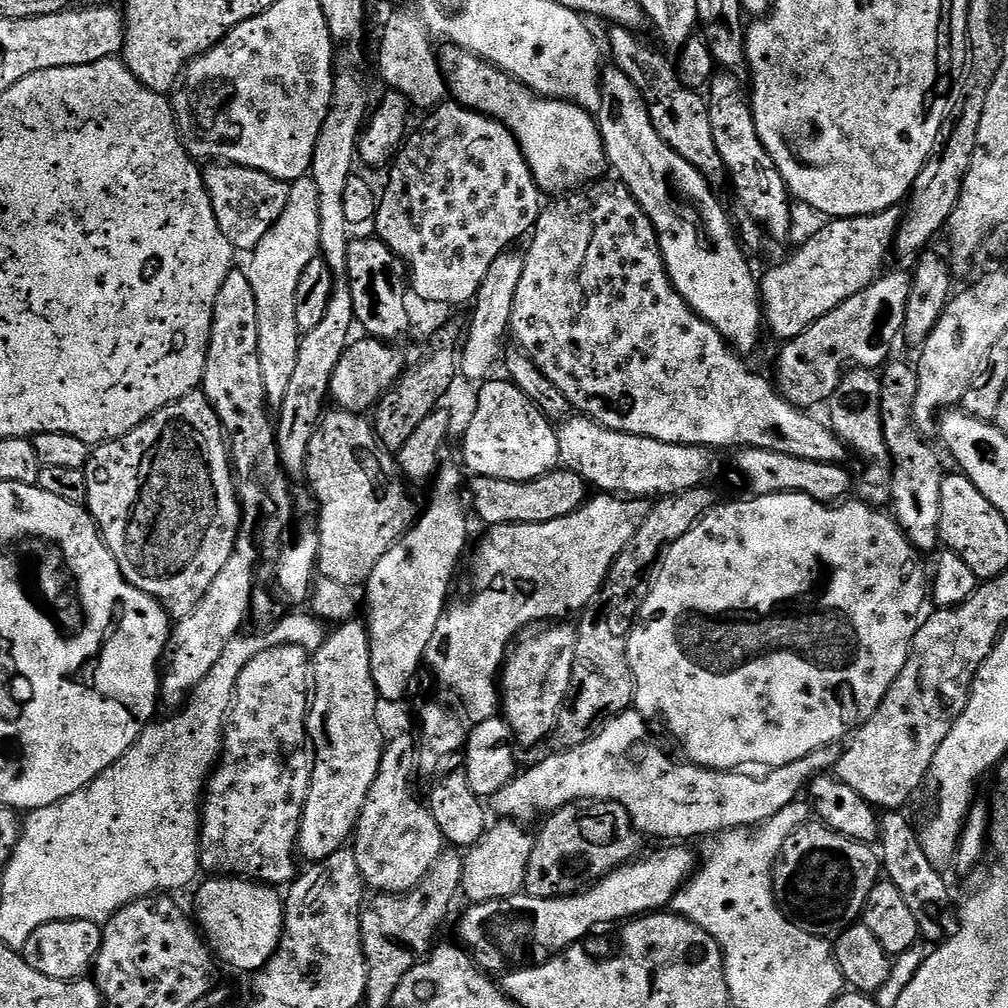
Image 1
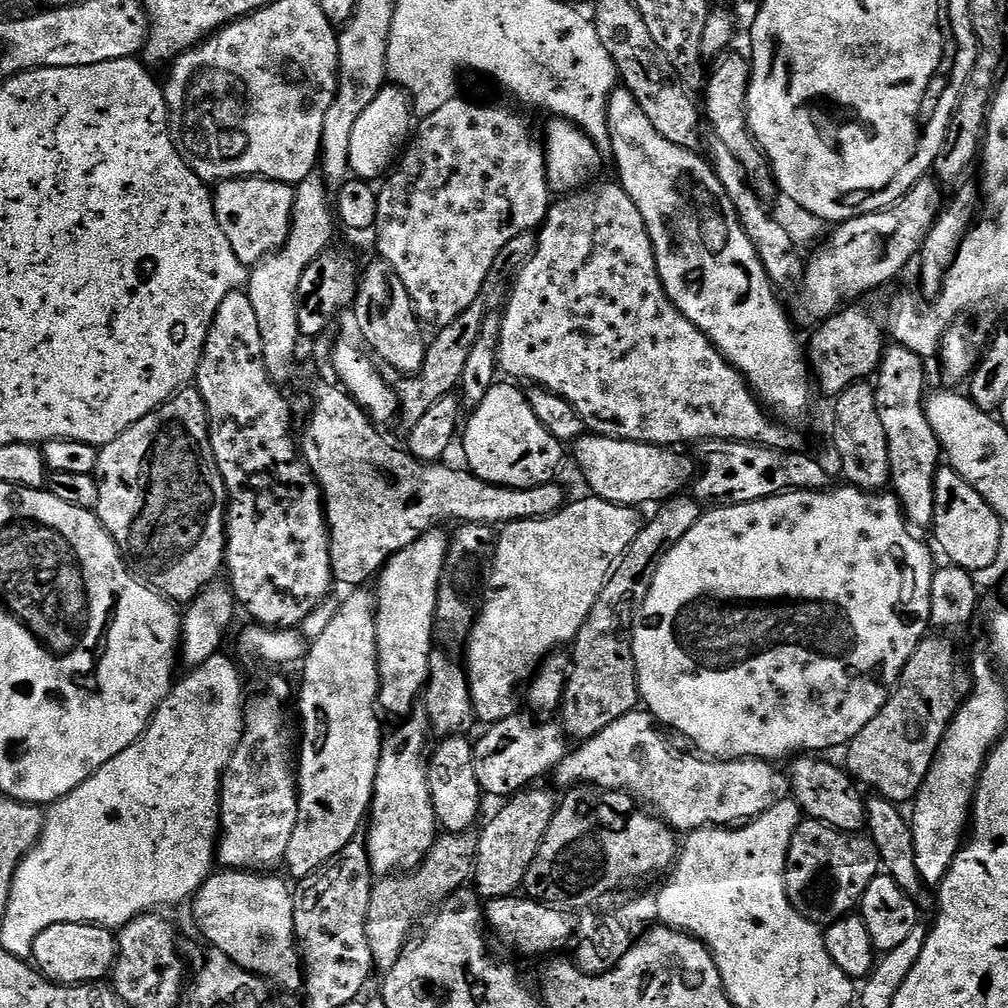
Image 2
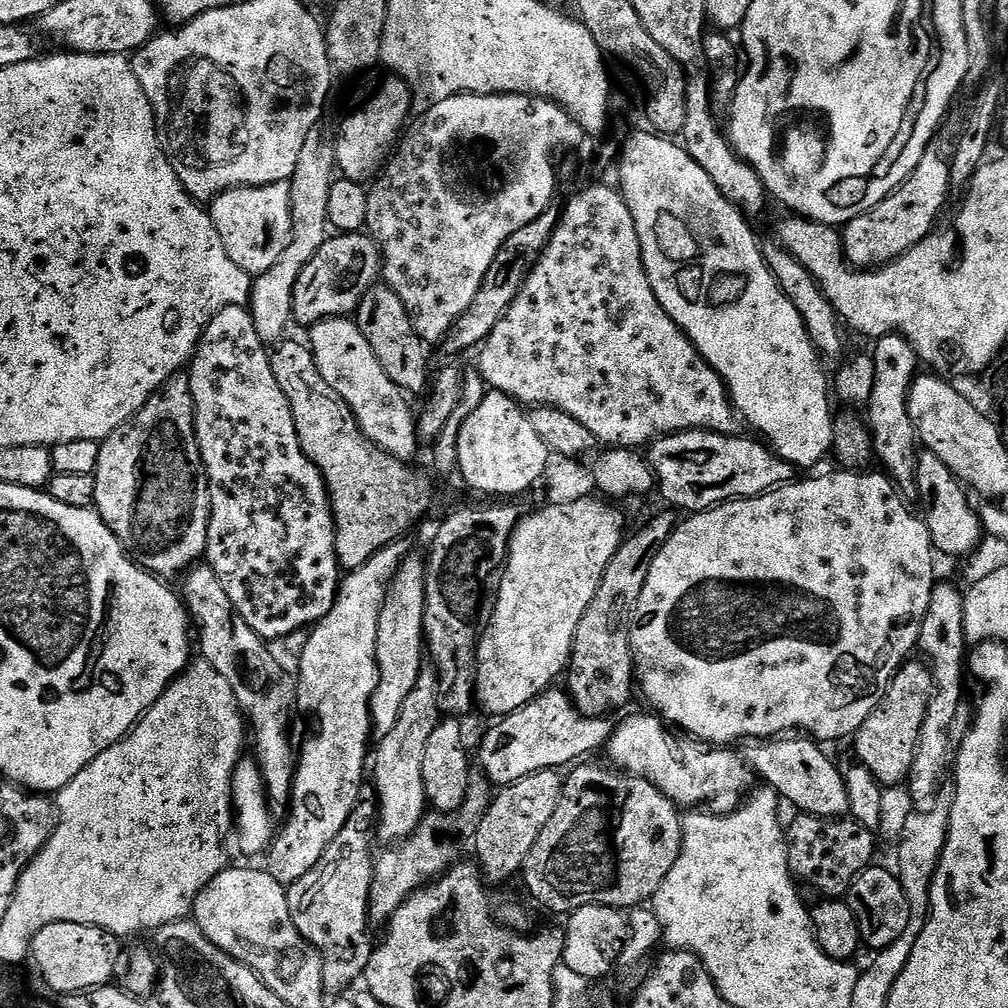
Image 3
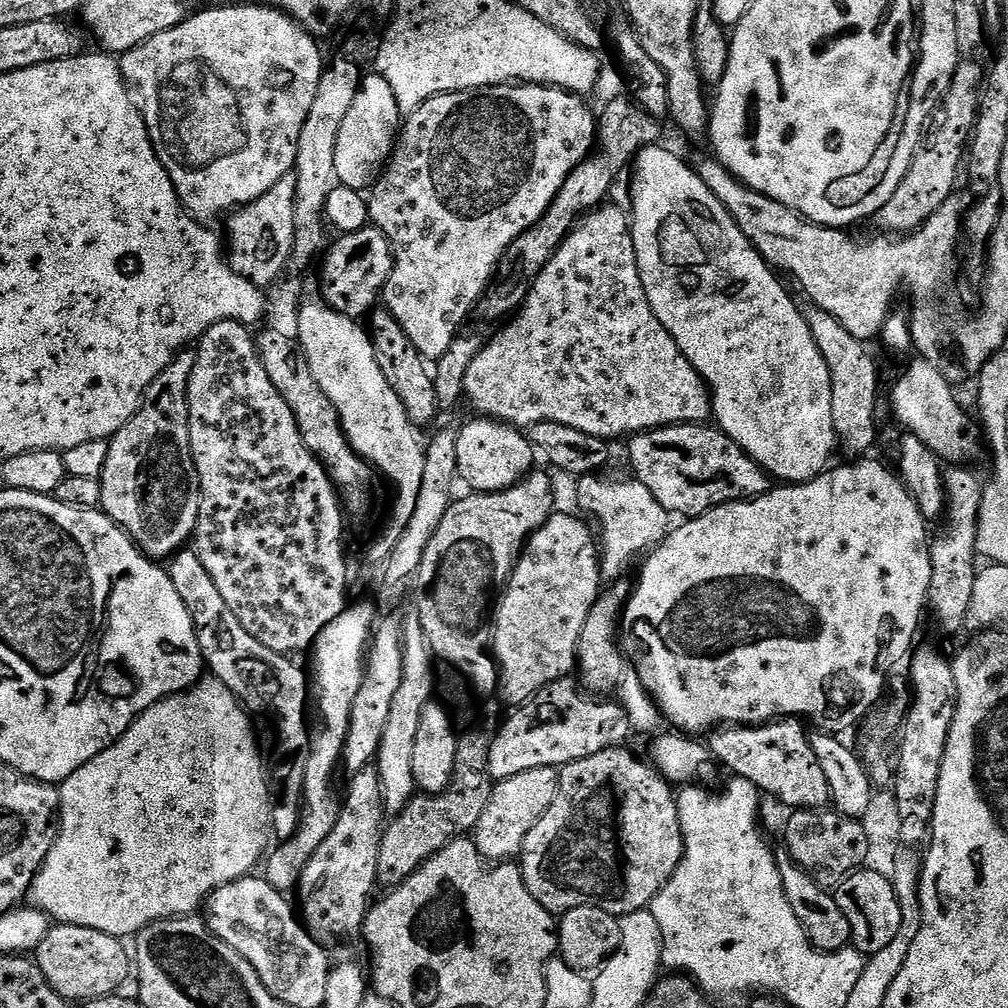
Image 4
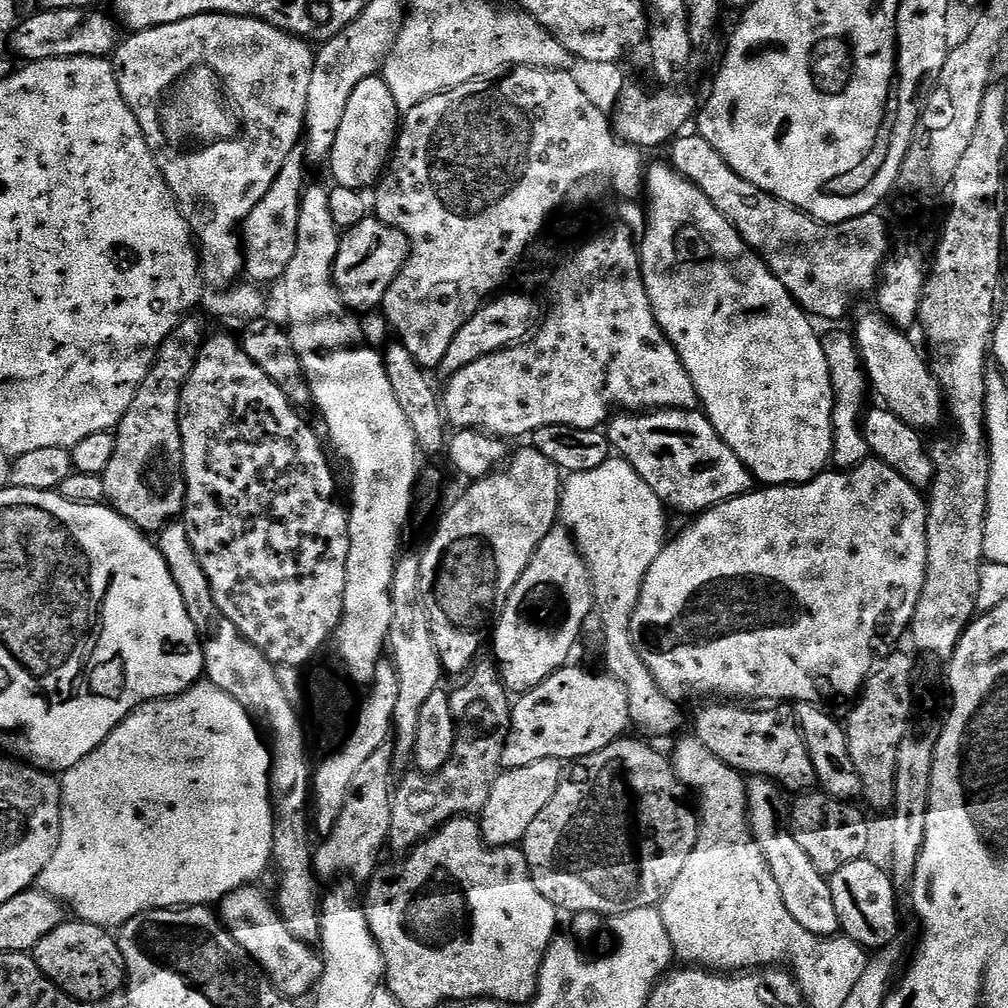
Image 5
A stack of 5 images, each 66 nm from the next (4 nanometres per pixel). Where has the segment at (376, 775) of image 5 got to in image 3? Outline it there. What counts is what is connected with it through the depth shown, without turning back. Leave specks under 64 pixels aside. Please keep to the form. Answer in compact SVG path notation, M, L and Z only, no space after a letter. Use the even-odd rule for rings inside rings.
M364 798L354 806L349 821L346 822L334 842L326 847L326 852L318 860L318 864L300 881L287 885L287 895L294 926L304 940L312 945L324 957L324 987L329 993L340 994L351 986L355 980L363 977L368 969L368 959L374 951L374 940L368 937L370 921L368 919L368 895L370 882L374 874L374 851L372 839L378 836L378 804L375 799Z

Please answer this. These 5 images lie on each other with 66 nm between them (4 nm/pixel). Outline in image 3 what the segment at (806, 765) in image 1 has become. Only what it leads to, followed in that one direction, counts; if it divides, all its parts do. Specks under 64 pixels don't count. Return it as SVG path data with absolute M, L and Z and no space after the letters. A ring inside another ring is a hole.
M651 715L632 716L615 725L606 745L606 753L613 760L609 761L619 771L651 782L677 809L696 810L710 806L718 816L735 812L754 788L754 773L748 767L747 759L728 746L709 746L695 738L675 740L667 732L669 729L662 723L661 717Z

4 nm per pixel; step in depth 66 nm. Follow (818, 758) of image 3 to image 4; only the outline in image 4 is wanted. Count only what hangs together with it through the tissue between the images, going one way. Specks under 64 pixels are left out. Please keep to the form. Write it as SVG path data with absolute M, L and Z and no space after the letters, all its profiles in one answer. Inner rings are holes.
M781 718L755 726L724 726L711 733L710 752L732 771L733 777L741 776L754 782L754 786L760 789L761 793L780 800L788 805L789 809L823 808L832 799L830 782L827 781L826 773L814 754L810 732L800 724L803 723L796 718Z

